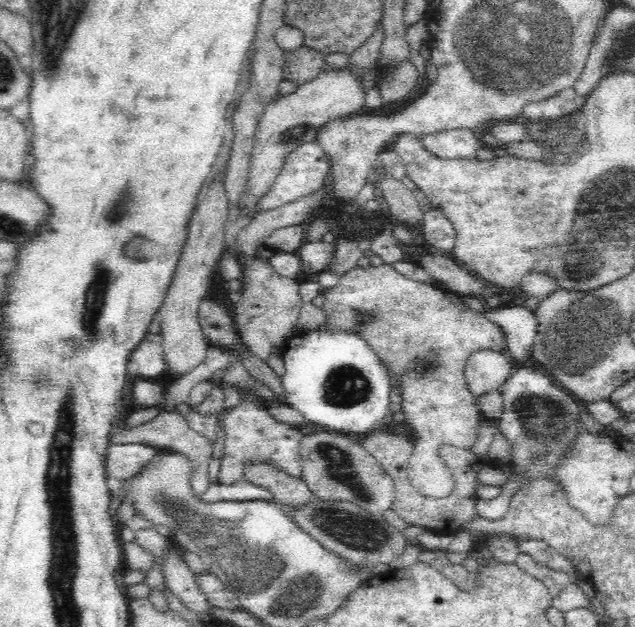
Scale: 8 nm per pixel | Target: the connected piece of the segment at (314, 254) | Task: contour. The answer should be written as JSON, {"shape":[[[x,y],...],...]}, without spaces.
{"shape":[[[305,241],[299,249],[297,255],[301,257],[301,269],[305,275],[311,273],[321,273],[327,271],[335,257],[335,243],[325,243],[325,241]]]}

